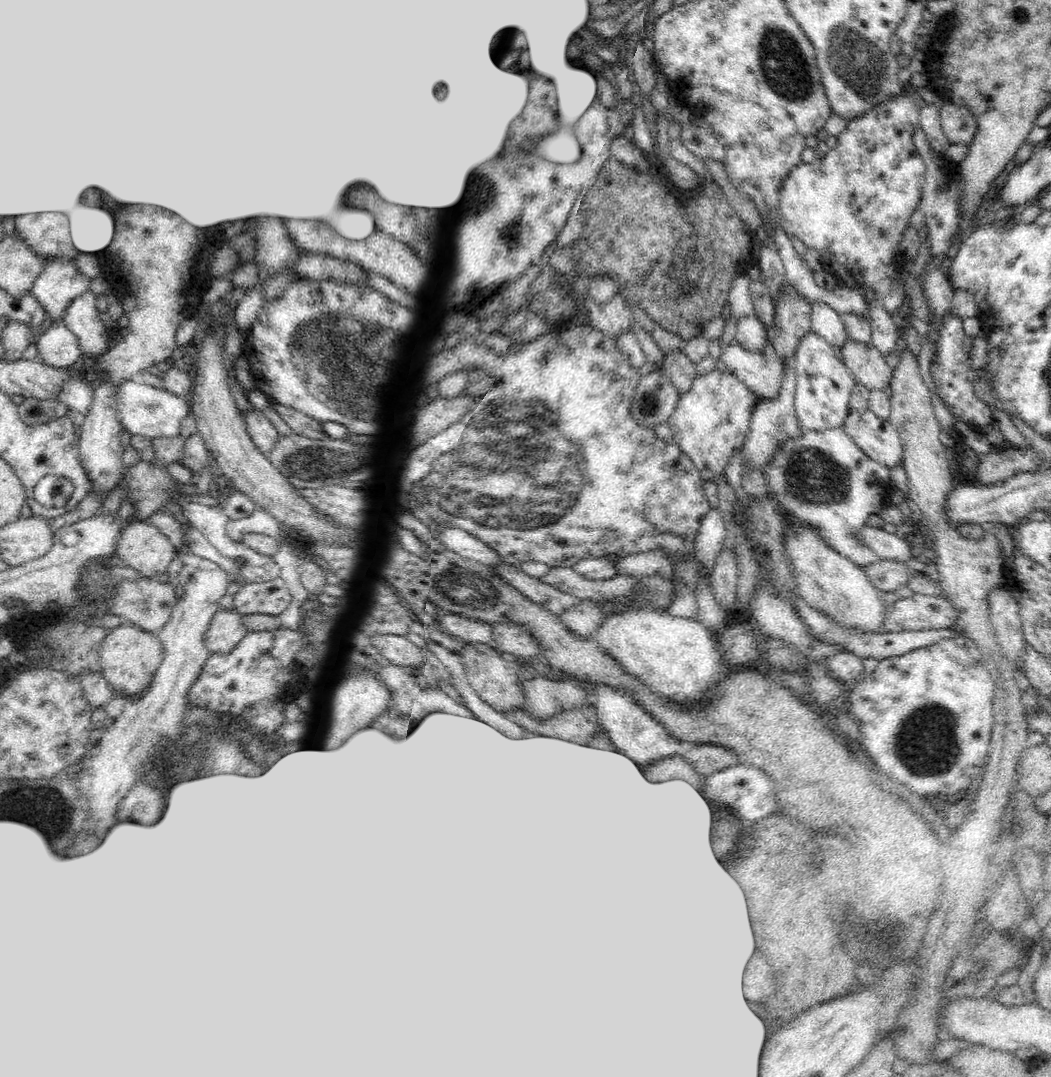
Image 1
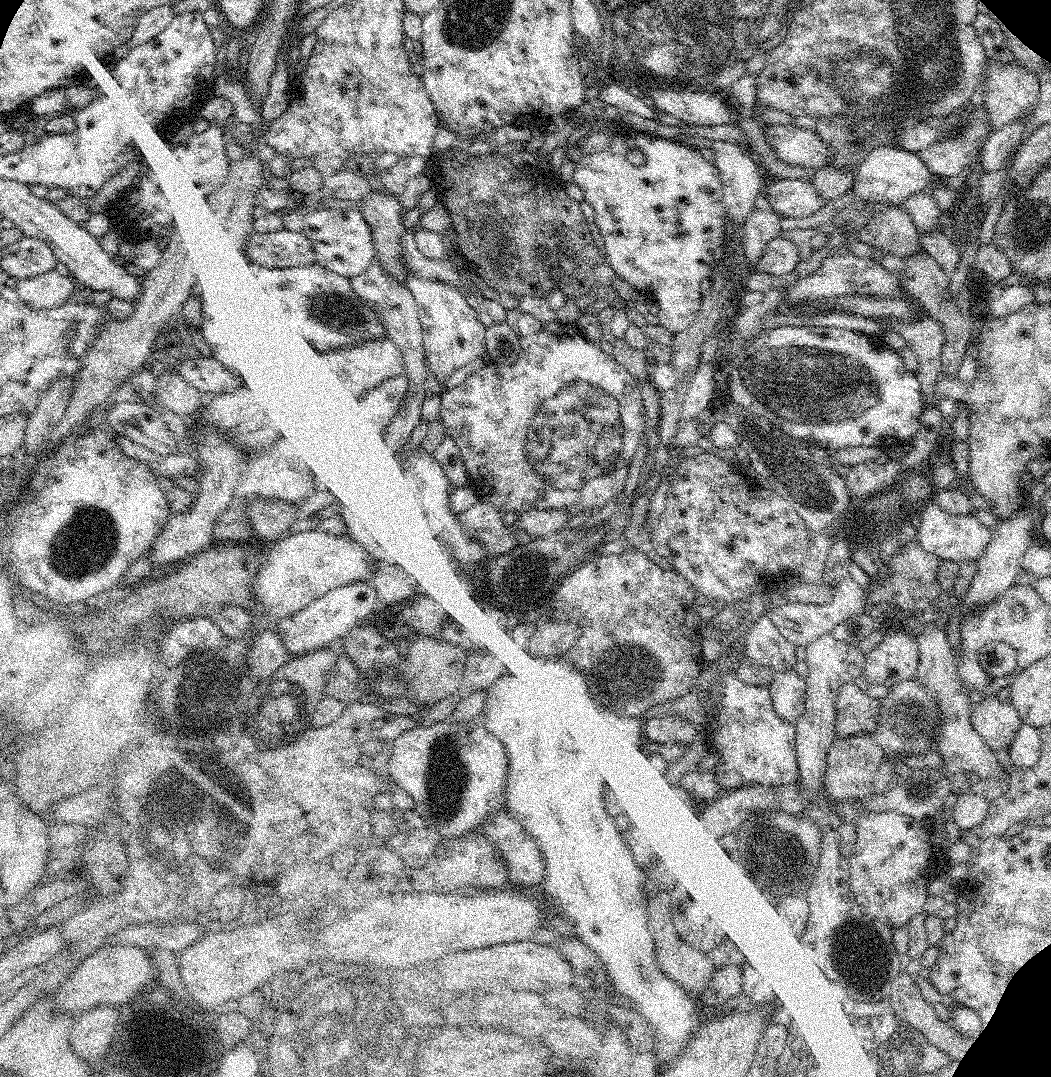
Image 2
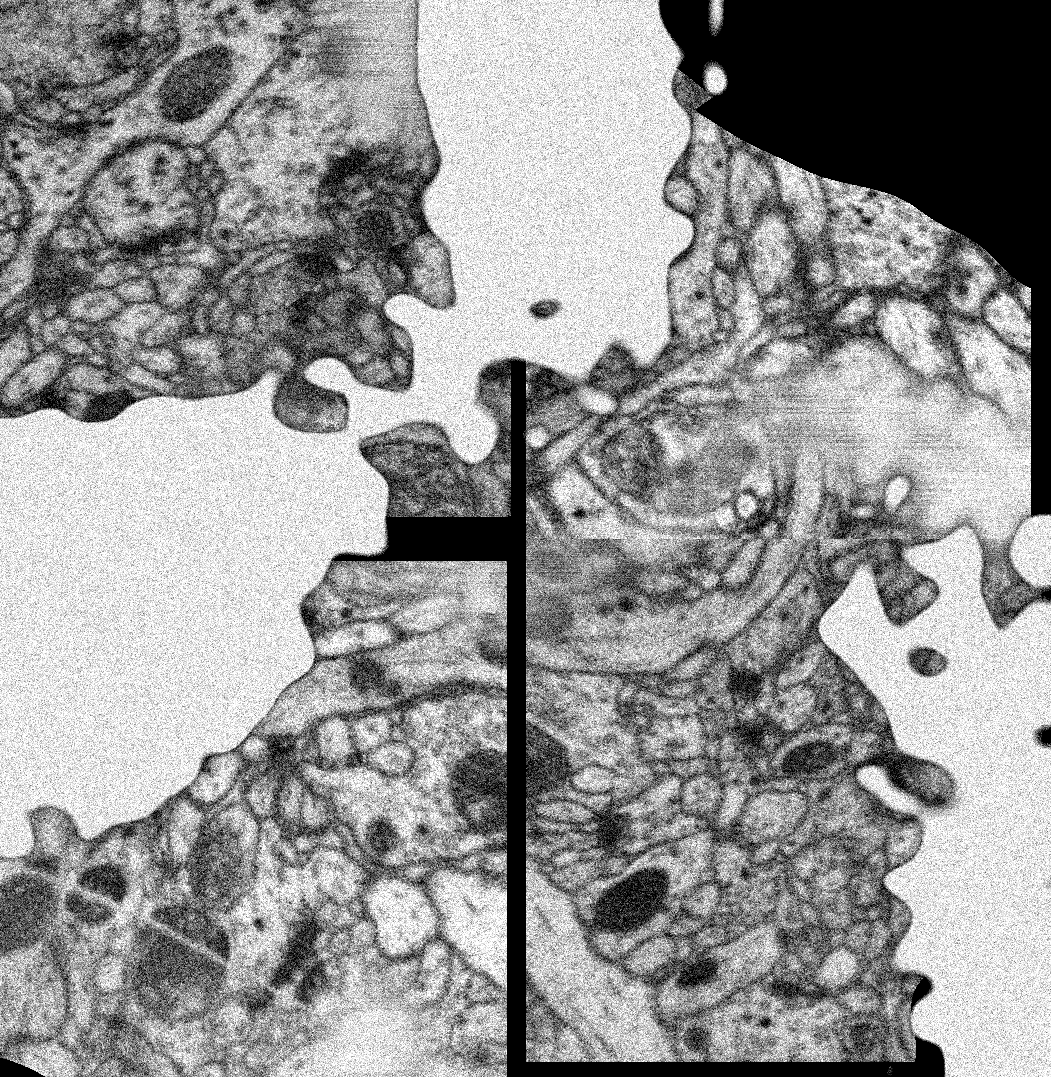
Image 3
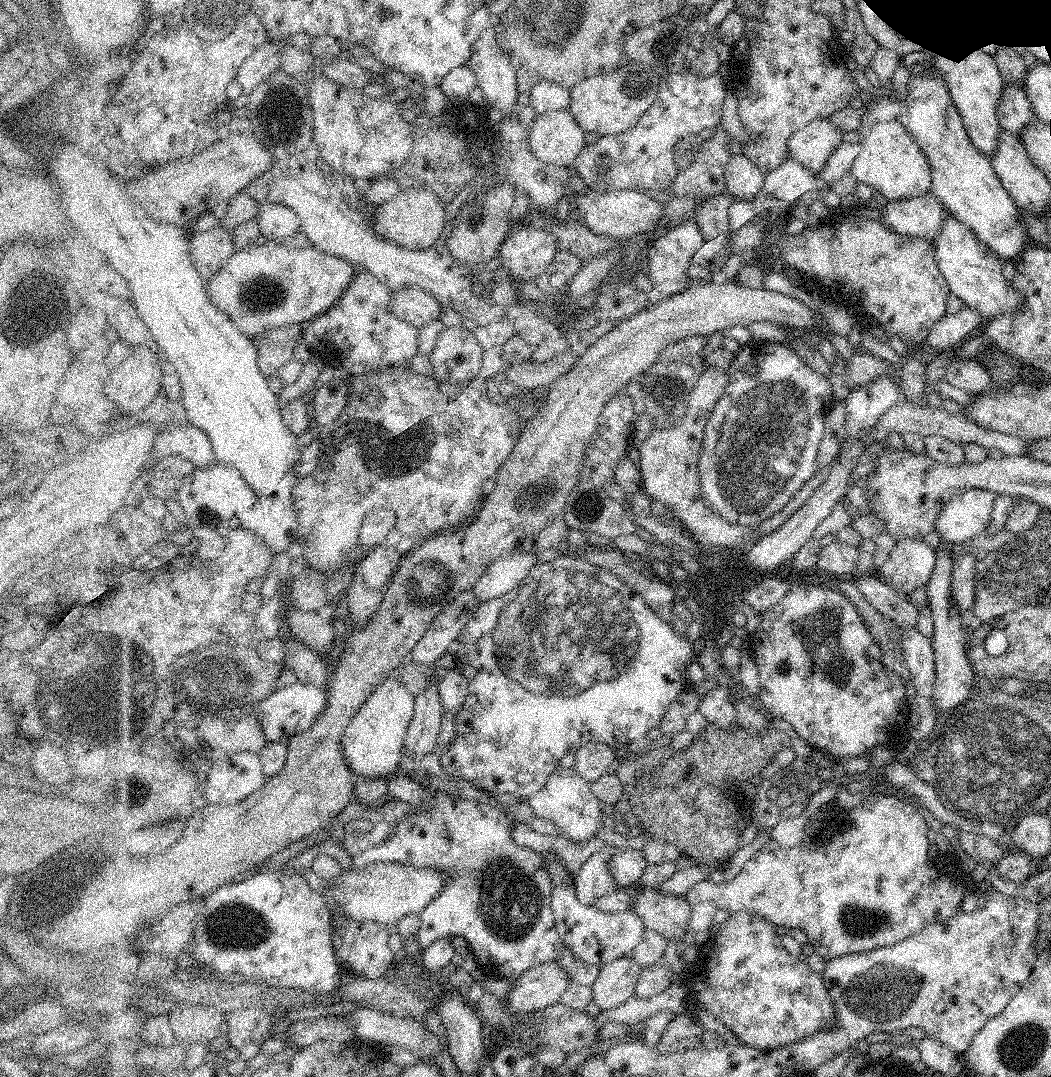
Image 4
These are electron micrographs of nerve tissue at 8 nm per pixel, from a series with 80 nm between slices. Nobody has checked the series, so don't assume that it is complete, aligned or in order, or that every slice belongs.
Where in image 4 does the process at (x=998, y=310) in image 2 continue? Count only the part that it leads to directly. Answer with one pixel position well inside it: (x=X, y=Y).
(x=952, y=329)

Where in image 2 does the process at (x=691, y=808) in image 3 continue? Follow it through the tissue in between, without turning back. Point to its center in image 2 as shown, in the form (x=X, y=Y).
(x=788, y=690)

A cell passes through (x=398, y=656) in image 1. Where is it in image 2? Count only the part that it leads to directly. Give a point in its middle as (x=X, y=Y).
(x=551, y=635)

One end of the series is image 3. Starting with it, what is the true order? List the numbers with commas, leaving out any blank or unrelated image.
3, 4, 1, 2

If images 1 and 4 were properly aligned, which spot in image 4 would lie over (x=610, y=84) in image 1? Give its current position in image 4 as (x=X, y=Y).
(x=875, y=765)

